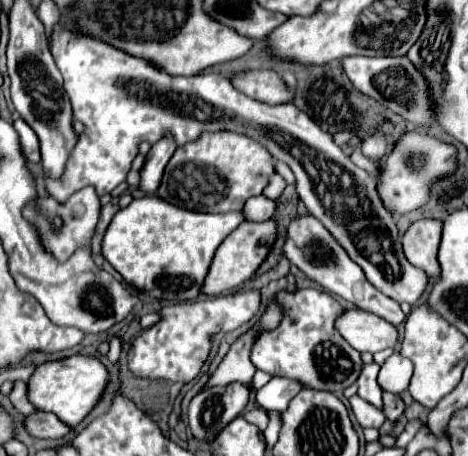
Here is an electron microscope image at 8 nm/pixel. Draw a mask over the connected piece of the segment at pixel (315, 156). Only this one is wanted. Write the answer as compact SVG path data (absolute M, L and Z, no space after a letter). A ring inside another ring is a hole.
M63 20L55 24L51 54L63 74L73 118L81 120L85 130L77 134L77 146L69 154L65 174L53 180L43 172L49 196L65 202L83 186L93 186L99 196L109 194L125 182L131 162L139 154L139 144L143 140L155 144L165 132L175 136L177 146L197 140L203 132L239 132L261 142L275 160L285 162L293 170L299 200L325 224L377 290L399 304L407 302L413 306L421 298L429 276L405 258L395 218L383 208L375 178L357 168L333 142L333 134L323 132L305 112L291 102L271 106L247 98L225 76L215 72L169 76L149 66L143 58L129 56L95 38L75 36L63 26Z

